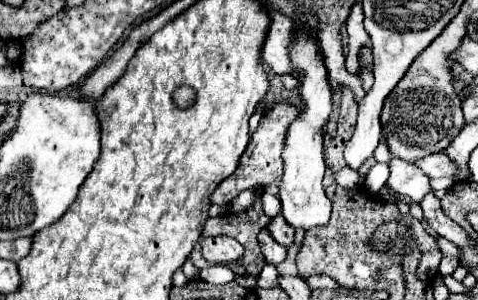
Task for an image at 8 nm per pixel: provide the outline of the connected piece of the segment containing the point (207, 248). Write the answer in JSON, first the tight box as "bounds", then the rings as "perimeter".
{"bounds":[202,238,242,264],"perimeter":[[[206,238],[202,242],[202,254],[212,264],[226,264],[242,254],[242,246],[232,238]]]}

